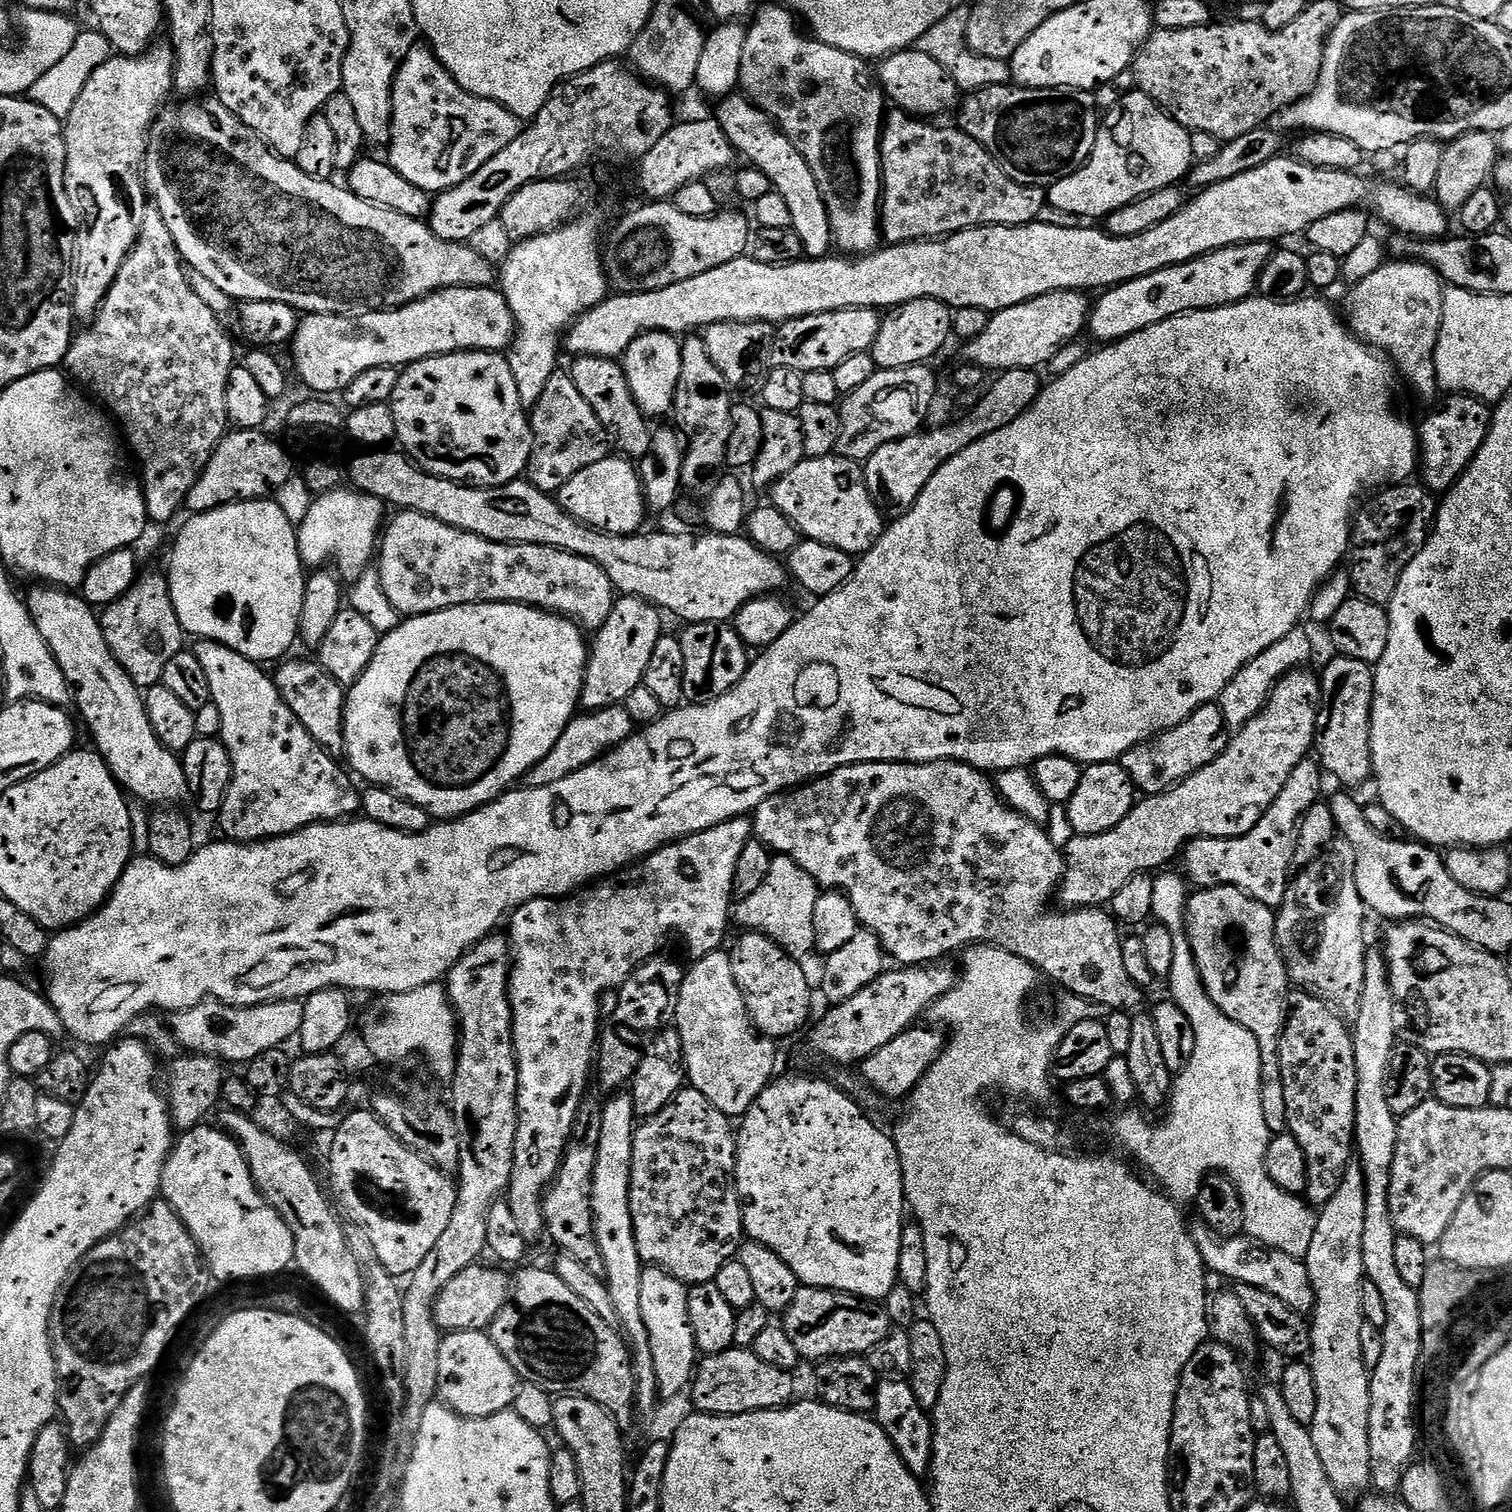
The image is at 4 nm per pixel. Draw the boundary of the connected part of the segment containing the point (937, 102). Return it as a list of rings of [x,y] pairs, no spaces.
[[[913,46],[892,56],[885,56],[879,64],[878,83],[885,97],[891,103],[893,100],[896,103],[893,105],[901,112],[921,118],[936,118],[939,112],[944,112],[952,103],[952,107],[957,103],[958,89],[950,74],[946,74],[946,70],[942,70],[942,66],[938,66],[930,54],[922,54],[919,47]]]

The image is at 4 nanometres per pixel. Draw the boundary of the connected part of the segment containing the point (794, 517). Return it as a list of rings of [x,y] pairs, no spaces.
[[[839,454],[805,458],[771,485],[770,492],[771,507],[786,514],[803,539],[846,550],[854,558],[869,552],[886,527],[885,513],[866,486],[863,463]]]

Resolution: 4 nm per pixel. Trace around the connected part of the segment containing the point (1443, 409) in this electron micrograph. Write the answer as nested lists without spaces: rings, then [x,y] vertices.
[[[1448,394],[1445,400],[1418,424],[1418,472],[1429,492],[1443,494],[1453,488],[1470,462],[1482,450],[1492,425],[1493,409],[1477,396]]]

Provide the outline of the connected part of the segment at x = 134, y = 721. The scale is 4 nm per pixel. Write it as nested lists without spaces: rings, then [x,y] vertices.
[[[32,586],[26,592],[28,613],[32,615],[38,634],[54,654],[62,674],[71,685],[70,692],[80,703],[84,720],[92,730],[95,751],[108,764],[112,777],[124,789],[132,792],[148,806],[174,806],[188,796],[188,783],[181,757],[170,751],[154,734],[146,714],[144,692],[126,674],[114,658],[100,625],[97,609],[72,590],[55,586]]]

